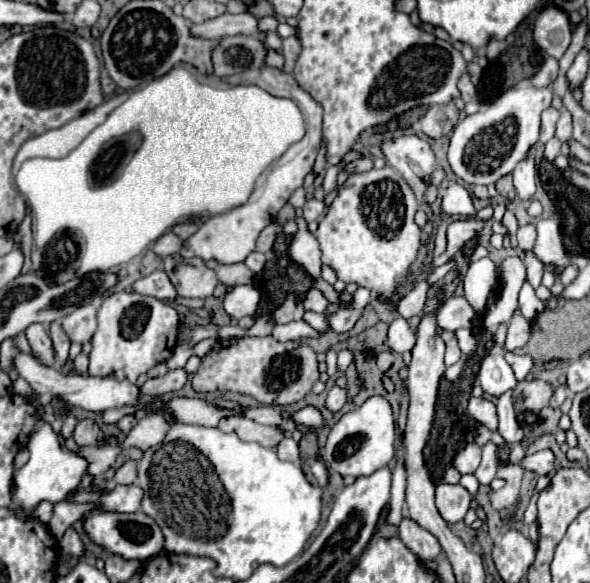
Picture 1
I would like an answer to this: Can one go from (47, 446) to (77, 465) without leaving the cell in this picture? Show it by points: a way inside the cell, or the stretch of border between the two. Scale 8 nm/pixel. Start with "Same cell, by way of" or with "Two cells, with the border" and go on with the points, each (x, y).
Same cell, by way of (58, 457)

